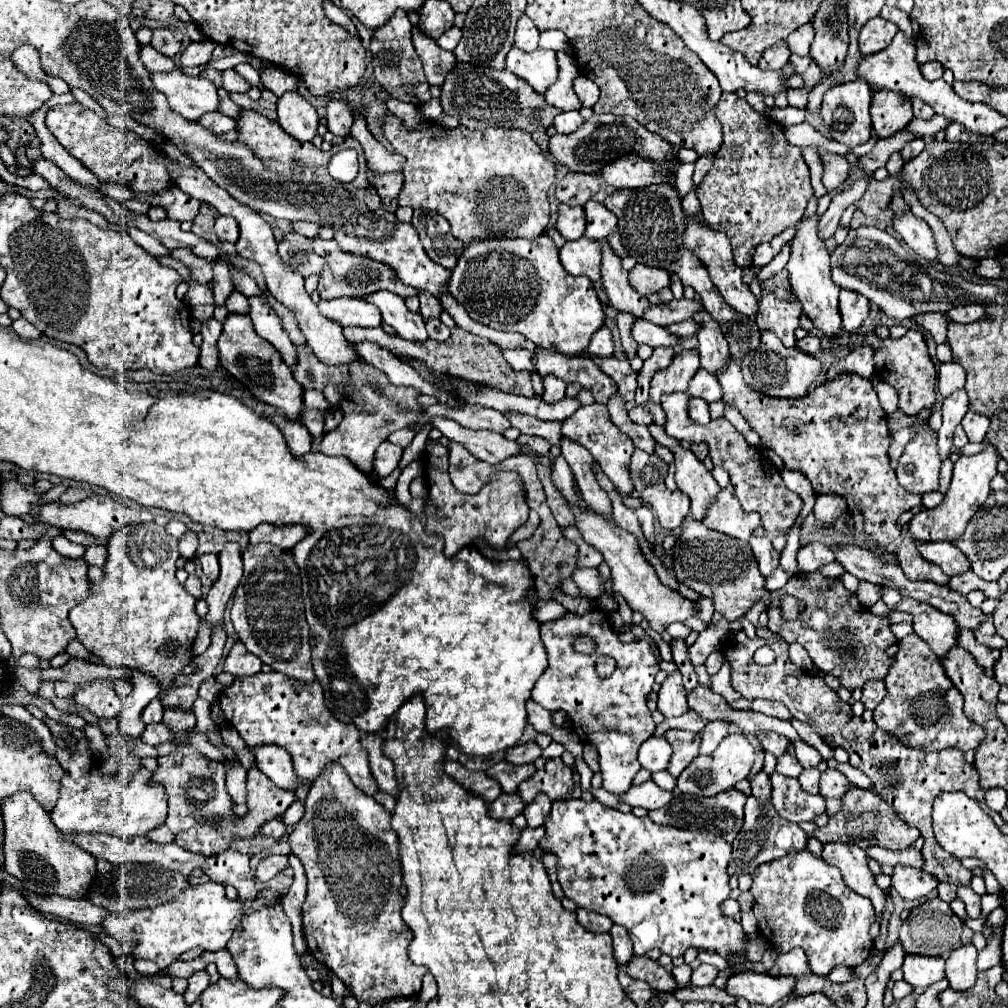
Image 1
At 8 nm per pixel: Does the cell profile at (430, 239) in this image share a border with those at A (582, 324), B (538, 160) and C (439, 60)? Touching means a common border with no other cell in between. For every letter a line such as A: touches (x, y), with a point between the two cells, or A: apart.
A: touches (459, 257)
B: touches (445, 219)
C: apart

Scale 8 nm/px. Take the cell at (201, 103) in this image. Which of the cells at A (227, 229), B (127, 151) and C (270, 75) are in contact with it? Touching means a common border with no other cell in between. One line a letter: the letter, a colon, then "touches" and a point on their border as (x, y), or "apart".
A: apart
B: apart
C: apart

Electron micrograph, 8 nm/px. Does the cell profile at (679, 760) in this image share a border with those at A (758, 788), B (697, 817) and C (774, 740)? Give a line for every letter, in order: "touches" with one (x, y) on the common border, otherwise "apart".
A: apart
B: apart
C: apart

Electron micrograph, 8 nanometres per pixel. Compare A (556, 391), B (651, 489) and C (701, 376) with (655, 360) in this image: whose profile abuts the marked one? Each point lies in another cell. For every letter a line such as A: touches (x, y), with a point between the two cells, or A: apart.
A: apart
B: apart
C: apart

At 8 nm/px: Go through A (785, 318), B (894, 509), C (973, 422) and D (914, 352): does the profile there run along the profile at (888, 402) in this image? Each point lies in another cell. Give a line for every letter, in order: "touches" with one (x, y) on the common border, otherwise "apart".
A: apart
B: touches (877, 396)
C: apart
D: touches (891, 385)

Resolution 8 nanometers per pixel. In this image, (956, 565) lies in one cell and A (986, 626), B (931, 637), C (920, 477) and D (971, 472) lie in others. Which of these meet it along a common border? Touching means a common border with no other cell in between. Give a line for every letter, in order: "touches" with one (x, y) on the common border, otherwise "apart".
A: apart
B: apart
C: apart
D: touches (934, 542)

